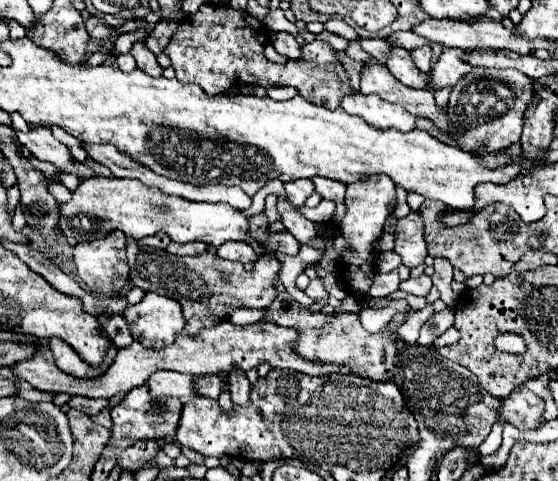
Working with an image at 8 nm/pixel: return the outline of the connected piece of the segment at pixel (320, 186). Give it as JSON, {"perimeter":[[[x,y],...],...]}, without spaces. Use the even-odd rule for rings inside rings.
{"perimeter":[[[313,177],[311,181],[315,183],[315,191],[317,191],[323,199],[331,199],[331,201],[337,203],[337,211],[335,211],[333,219],[341,219],[341,211],[345,211],[345,207],[343,207],[345,183],[337,183],[337,181],[325,179],[325,177]]]}

